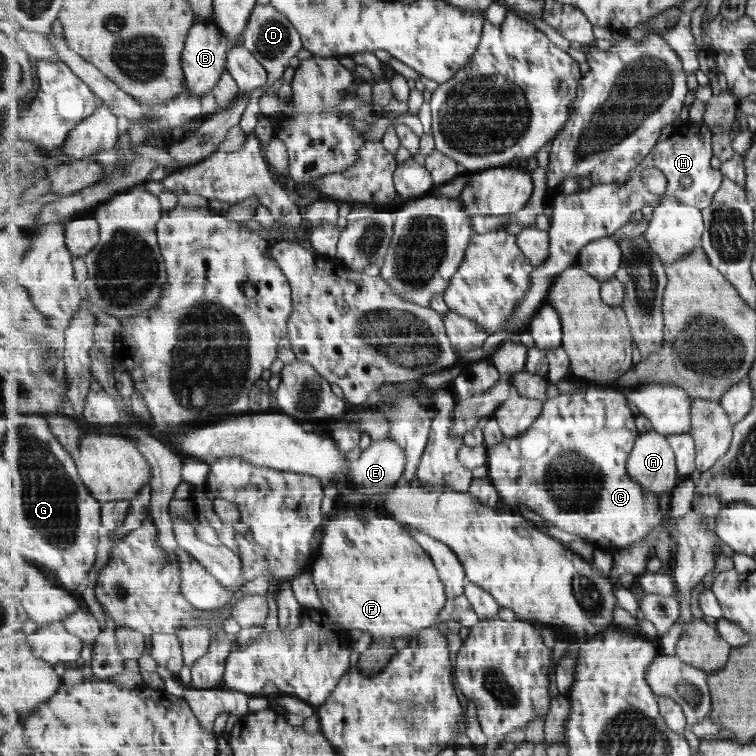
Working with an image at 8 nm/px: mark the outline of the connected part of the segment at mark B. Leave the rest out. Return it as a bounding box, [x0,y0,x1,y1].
[183,18,231,99]

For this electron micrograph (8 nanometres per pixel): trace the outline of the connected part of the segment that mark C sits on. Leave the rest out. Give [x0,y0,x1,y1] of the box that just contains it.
[487,384,668,551]

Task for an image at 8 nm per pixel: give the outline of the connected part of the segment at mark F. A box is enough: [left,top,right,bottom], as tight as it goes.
[309,509,447,641]

